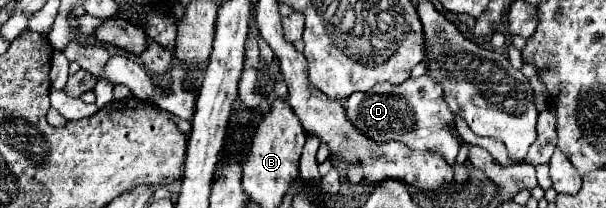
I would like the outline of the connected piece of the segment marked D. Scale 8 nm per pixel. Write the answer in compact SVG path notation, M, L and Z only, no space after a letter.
M429 76L409 78L399 86L377 84L367 92L355 92L345 100L345 110L349 122L367 138L375 142L397 140L411 150L431 150L439 152L447 164L455 164L459 152L459 140L455 136L455 116L445 106L443 90Z

